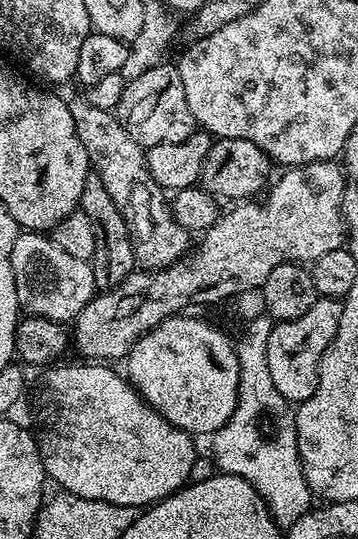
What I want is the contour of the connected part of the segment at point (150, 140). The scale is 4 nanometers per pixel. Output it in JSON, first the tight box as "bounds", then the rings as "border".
{"bounds":[114,63,198,150],"border":[[[175,63],[156,64],[153,68],[146,69],[141,76],[136,76],[133,80],[131,77],[114,112],[120,117],[126,134],[130,134],[130,138],[134,138],[134,142],[138,142],[145,150],[150,146],[162,146],[162,142],[182,142],[190,138],[190,134],[198,128],[194,114],[190,114],[190,102],[186,102],[186,90],[182,90],[180,69]]]}

